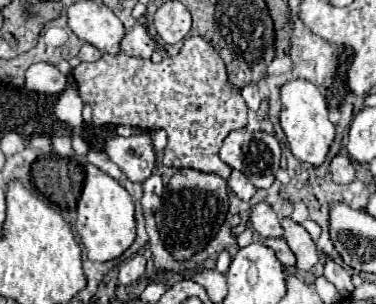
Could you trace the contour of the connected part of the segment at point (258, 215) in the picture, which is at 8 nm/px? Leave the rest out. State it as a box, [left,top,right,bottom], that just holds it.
[250,202,284,238]

